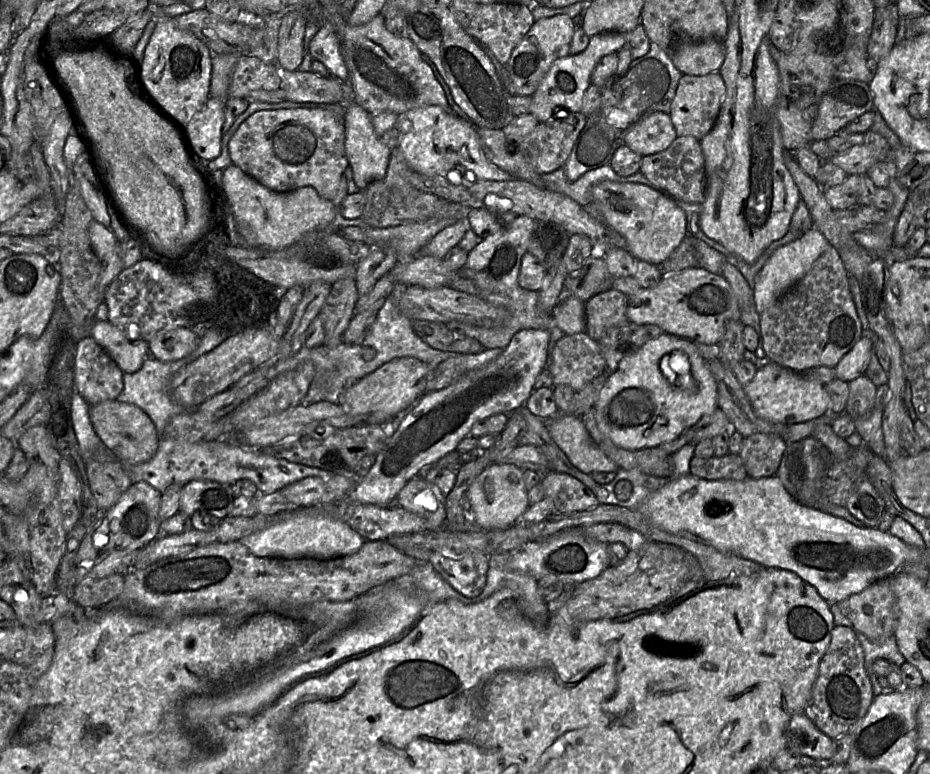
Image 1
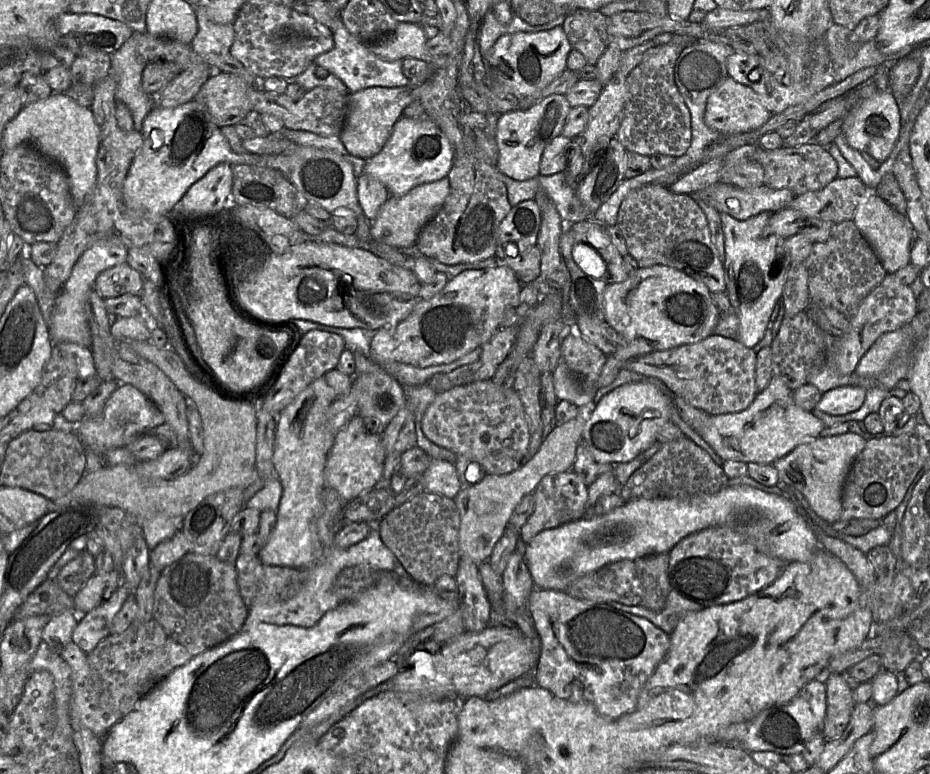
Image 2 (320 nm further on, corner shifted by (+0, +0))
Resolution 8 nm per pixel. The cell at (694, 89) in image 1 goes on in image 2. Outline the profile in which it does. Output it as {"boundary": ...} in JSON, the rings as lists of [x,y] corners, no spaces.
{"boundary":[[[728,77],[708,97],[704,120],[723,135],[736,135],[757,130],[771,116],[751,88]]]}

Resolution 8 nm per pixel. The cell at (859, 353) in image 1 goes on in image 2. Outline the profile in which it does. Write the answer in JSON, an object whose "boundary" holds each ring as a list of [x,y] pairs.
{"boundary":[[[857,385],[839,386],[825,392],[815,408],[833,416],[848,414],[862,406],[866,391]]]}

